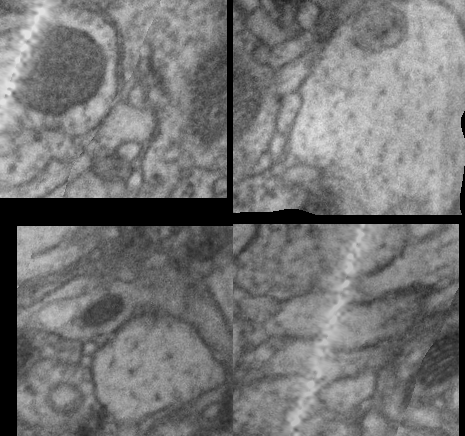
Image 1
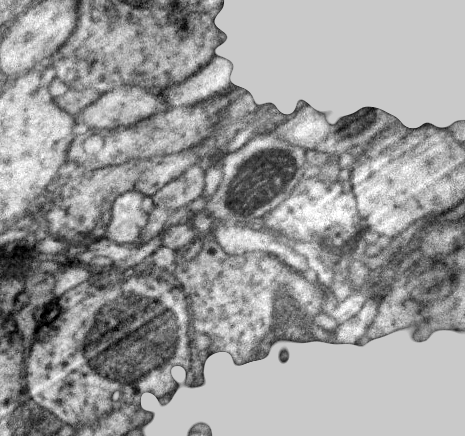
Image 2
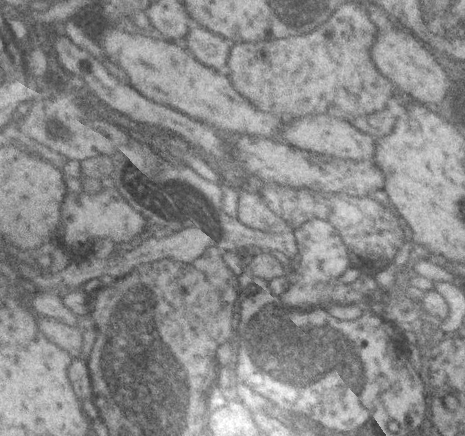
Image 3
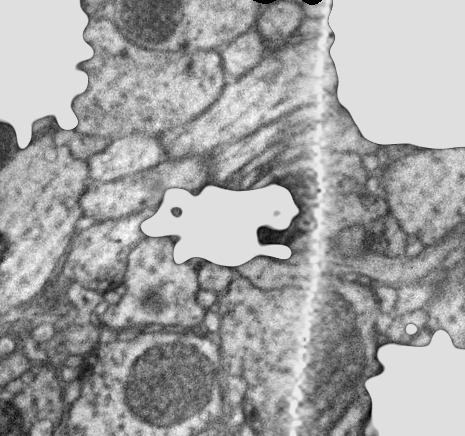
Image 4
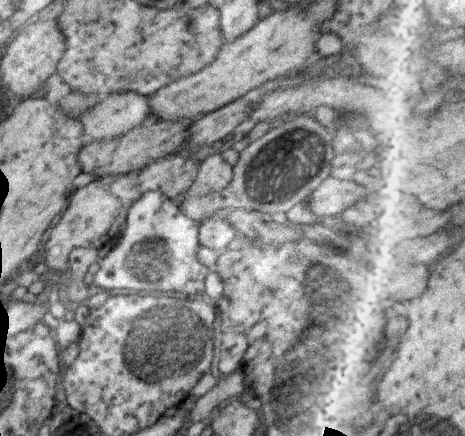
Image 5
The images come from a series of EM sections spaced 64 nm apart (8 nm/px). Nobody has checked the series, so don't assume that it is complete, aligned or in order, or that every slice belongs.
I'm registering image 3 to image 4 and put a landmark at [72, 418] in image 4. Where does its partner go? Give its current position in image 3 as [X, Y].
[418, 393]

